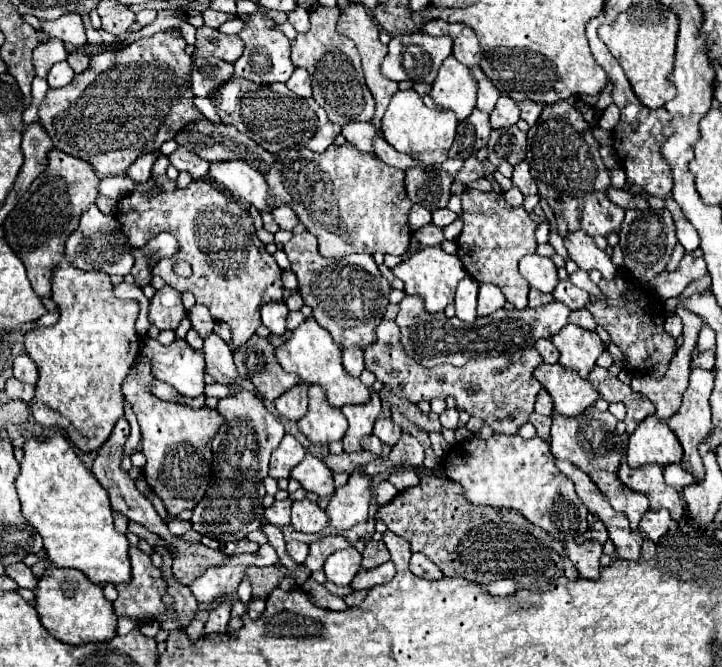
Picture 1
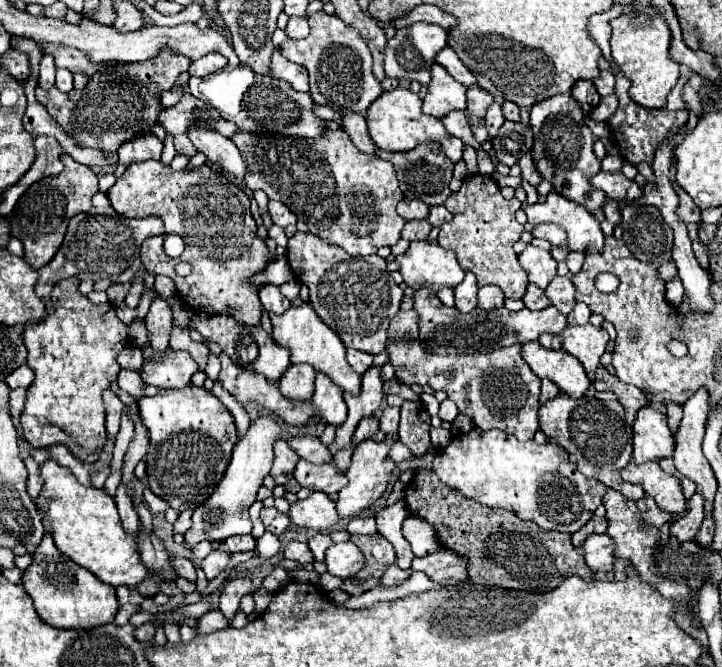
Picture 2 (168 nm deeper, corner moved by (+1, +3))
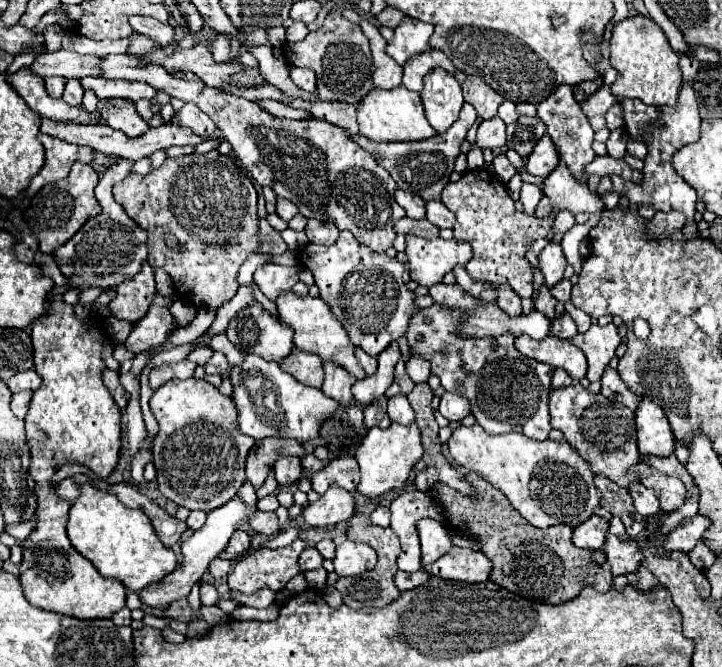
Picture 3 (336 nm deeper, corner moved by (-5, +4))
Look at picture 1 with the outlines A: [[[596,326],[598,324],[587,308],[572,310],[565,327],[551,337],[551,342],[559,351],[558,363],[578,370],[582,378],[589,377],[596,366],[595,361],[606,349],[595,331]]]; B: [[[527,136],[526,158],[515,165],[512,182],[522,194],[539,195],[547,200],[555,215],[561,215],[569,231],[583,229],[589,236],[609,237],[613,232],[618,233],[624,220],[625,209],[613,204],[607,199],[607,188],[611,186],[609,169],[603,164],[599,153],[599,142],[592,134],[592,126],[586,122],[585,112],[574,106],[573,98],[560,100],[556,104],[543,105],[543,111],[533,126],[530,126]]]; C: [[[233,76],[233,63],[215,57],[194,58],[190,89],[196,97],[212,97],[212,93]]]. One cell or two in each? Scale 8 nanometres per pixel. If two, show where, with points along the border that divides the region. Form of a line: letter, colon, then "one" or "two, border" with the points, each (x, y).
A: two, border (568, 323), (575, 323), (594, 331)
B: two, border (524, 161), (527, 162), (530, 176), (536, 183), (538, 194)
C: one

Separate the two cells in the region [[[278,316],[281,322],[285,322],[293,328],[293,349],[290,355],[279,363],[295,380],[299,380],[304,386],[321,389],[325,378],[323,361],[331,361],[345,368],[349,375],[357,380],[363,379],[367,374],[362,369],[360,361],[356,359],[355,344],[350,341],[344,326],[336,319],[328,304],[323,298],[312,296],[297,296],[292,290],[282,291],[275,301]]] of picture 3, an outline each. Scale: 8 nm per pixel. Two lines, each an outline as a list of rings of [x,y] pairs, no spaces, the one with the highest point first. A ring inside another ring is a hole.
[[[287,290],[282,291],[275,303],[279,320],[293,328],[294,347],[303,352],[317,354],[322,361],[331,361],[333,364],[338,364],[357,380],[361,380],[367,375],[365,370],[362,369],[360,361],[356,359],[355,344],[350,341],[344,326],[336,319],[323,298],[313,298],[309,295],[297,296],[292,290]]]
[[[293,347],[290,355],[283,358],[279,366],[304,386],[321,389],[323,385],[325,378],[323,361],[317,354],[303,352]]]

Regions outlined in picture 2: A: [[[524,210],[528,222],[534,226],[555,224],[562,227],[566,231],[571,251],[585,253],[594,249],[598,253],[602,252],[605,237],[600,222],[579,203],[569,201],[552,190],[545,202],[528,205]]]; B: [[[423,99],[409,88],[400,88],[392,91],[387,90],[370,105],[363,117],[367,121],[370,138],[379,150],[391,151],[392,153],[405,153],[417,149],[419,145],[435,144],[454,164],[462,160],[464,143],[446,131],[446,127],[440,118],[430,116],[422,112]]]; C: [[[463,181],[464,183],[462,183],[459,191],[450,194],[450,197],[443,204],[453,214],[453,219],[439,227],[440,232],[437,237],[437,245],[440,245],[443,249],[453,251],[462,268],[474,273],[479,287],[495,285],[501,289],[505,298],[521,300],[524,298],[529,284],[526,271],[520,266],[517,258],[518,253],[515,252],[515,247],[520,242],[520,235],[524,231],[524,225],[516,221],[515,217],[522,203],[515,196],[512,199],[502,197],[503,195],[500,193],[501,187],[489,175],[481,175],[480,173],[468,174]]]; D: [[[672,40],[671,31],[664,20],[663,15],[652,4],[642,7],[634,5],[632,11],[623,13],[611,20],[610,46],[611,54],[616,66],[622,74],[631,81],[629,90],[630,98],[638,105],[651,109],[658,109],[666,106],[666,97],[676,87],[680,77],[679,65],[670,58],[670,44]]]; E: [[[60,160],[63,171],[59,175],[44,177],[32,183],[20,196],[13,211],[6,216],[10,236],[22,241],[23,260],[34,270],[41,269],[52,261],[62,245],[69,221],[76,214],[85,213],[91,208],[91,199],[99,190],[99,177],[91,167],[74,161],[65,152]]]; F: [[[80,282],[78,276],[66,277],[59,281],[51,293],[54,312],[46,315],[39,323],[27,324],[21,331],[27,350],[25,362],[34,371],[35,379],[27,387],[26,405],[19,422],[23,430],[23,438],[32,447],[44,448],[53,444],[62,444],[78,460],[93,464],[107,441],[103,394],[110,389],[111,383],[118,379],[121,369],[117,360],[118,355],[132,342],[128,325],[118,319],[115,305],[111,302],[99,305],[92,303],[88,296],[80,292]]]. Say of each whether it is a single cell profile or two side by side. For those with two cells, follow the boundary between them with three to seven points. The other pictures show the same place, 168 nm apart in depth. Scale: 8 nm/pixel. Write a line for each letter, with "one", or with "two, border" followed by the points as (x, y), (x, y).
A: one
B: one
C: one
D: one
E: one
F: one

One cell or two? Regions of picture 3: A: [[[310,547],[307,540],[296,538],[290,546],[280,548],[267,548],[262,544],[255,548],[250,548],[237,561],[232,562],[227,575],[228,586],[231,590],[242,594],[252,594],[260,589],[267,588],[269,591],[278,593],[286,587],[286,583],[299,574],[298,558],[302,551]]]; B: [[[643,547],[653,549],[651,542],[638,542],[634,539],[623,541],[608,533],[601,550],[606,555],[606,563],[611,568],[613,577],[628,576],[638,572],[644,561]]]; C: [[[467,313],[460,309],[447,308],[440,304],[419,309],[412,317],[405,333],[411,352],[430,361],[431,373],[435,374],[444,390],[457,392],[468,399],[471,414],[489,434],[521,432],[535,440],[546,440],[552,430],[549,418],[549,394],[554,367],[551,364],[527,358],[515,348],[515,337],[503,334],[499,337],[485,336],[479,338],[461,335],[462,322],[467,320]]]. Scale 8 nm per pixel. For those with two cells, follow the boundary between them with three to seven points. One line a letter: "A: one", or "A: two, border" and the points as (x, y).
A: one
B: one
C: one

